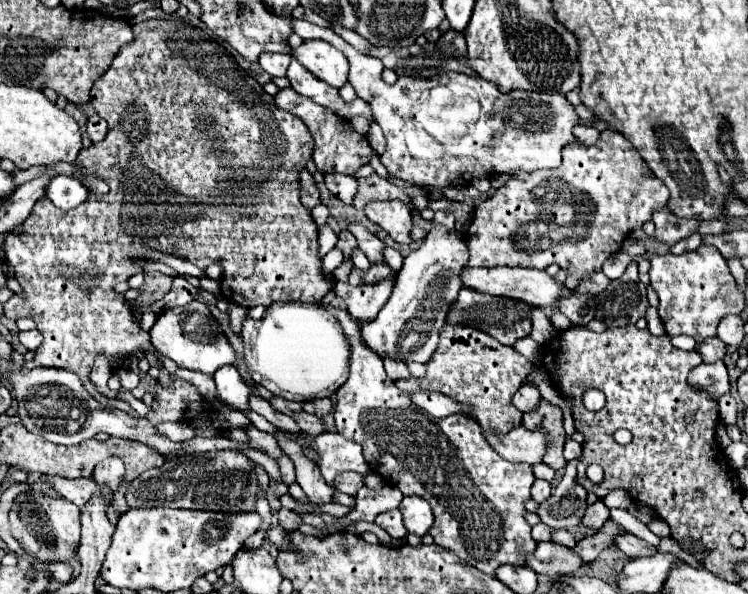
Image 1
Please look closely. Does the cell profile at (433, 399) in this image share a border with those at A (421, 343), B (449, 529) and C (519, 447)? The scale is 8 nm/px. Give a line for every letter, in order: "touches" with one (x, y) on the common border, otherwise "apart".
A: apart
B: touches (430, 414)
C: apart

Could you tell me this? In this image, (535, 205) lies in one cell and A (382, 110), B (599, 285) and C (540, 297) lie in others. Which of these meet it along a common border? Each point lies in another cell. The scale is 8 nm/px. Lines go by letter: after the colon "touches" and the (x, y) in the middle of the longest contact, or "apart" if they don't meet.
A: touches (545, 168)
B: touches (586, 276)
C: touches (506, 265)

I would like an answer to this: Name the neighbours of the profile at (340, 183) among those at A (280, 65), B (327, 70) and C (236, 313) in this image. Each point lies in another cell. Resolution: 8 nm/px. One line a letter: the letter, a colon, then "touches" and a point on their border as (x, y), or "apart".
A: apart
B: apart
C: apart

